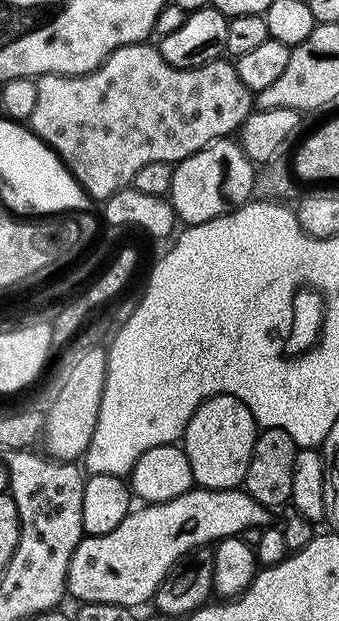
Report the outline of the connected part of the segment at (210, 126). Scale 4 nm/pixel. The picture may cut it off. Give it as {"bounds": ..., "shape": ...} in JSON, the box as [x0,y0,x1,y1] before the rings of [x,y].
{"bounds":[25,48,249,198],"shape":[[[133,48],[126,52],[118,52],[99,72],[84,80],[62,80],[61,78],[53,78],[52,76],[40,76],[35,81],[35,84],[37,98],[34,99],[33,110],[30,111],[25,121],[26,131],[42,148],[46,148],[54,156],[55,161],[67,171],[67,177],[88,198],[94,198],[94,196],[105,198],[117,186],[132,183],[137,174],[137,170],[141,170],[141,166],[145,166],[145,162],[153,162],[153,158],[169,158],[170,160],[178,162],[189,158],[190,155],[197,154],[198,151],[205,150],[206,147],[213,145],[223,137],[230,137],[231,127],[243,116],[246,116],[249,111],[248,93],[243,92],[241,86],[237,84],[226,67],[220,66],[219,64],[210,64],[209,66],[205,66],[199,70],[193,70],[192,72],[174,72],[163,68],[155,56],[143,48]]]}

